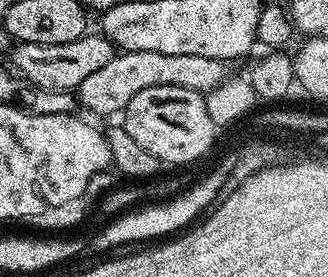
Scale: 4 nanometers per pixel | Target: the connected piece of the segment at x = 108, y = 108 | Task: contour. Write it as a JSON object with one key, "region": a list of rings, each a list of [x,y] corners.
{"region":[[[126,51],[123,53],[113,54],[110,61],[106,61],[106,65],[102,65],[102,69],[98,69],[98,73],[90,73],[90,77],[86,77],[86,81],[82,81],[82,85],[78,89],[78,103],[81,108],[85,107],[88,111],[93,111],[96,115],[112,115],[123,112],[124,108],[128,106],[130,97],[134,97],[134,93],[142,93],[142,89],[150,89],[154,85],[182,85],[186,89],[194,89],[201,93],[213,91],[218,84],[223,83],[226,78],[225,60],[215,59],[214,57],[198,57],[197,55],[175,55],[174,53],[154,53],[153,51]]]}

